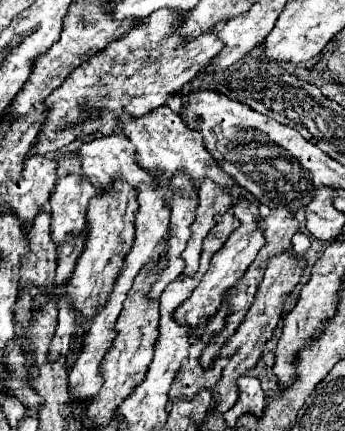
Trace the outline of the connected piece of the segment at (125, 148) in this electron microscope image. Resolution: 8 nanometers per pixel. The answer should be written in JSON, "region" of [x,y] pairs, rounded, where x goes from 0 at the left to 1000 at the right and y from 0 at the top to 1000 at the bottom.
{"region":[[[328,306],[322,316],[304,320],[275,320],[264,329],[241,329],[223,348],[223,362],[235,371],[235,390],[241,390],[241,408],[281,432],[287,441],[316,441],[328,418],[339,418],[351,408],[351,418],[374,422],[380,432],[403,432],[414,422],[432,418],[432,404],[397,381],[391,371],[391,348],[386,334],[351,311],[351,306]]]}

